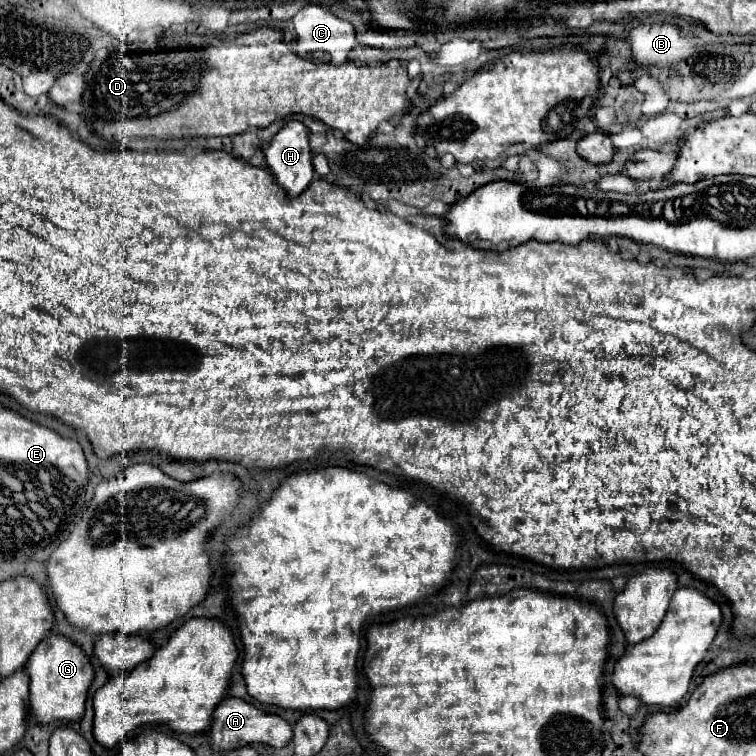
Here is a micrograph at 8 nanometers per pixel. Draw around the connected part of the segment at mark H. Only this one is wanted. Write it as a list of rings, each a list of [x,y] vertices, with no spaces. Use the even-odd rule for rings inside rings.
[[[287,121],[287,125],[271,139],[269,147],[265,149],[265,159],[267,159],[269,169],[277,177],[277,183],[285,189],[289,199],[303,193],[307,189],[307,185],[315,179],[313,151],[309,145],[309,131],[301,121]]]

